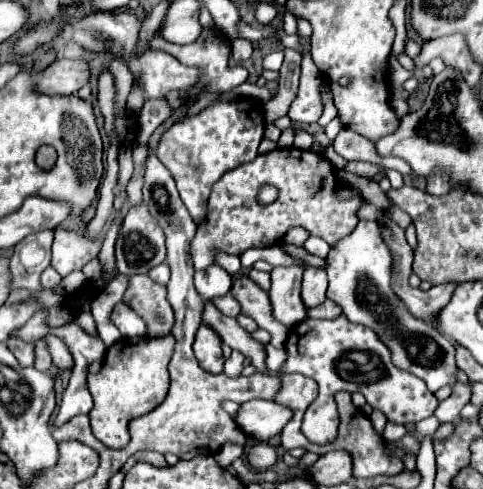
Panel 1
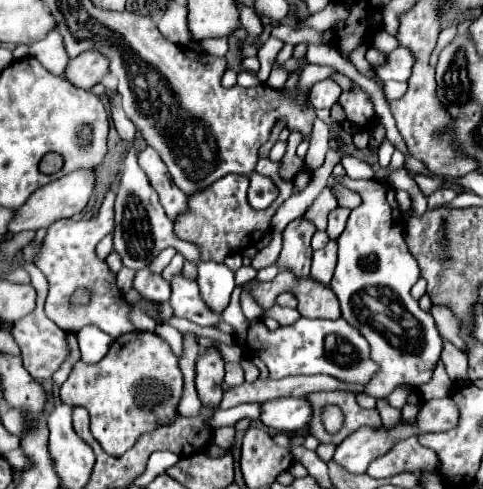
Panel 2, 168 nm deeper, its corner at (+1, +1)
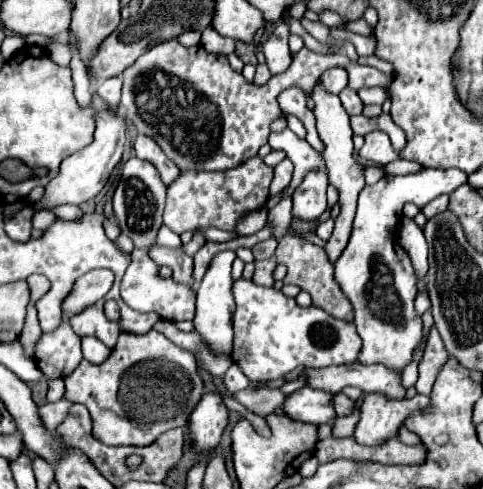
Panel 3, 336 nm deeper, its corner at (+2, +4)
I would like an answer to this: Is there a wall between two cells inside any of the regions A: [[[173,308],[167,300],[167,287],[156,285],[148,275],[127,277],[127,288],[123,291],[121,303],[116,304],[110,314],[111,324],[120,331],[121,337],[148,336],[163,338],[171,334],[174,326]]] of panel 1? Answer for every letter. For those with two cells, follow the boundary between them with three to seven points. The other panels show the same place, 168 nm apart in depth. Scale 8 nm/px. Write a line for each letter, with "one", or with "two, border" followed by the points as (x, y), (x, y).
A: two, border (121, 303), (124, 303), (142, 321), (145, 326), (145, 334)

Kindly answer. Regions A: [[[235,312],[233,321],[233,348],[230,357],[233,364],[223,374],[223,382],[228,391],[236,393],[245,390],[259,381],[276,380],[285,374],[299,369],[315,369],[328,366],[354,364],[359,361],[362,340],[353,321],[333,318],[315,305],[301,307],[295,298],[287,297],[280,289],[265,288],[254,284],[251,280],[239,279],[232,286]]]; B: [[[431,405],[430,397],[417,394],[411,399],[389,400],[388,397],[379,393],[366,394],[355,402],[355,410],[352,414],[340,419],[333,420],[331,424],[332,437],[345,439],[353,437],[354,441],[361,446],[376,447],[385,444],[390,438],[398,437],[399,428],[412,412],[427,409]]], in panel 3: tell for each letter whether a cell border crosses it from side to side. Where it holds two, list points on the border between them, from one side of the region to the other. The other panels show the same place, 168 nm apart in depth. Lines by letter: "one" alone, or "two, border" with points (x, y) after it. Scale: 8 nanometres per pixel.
A: two, border (233, 363), (239, 367), (253, 384)
B: two, border (363, 397), (359, 405), (359, 418), (355, 424), (353, 436)

